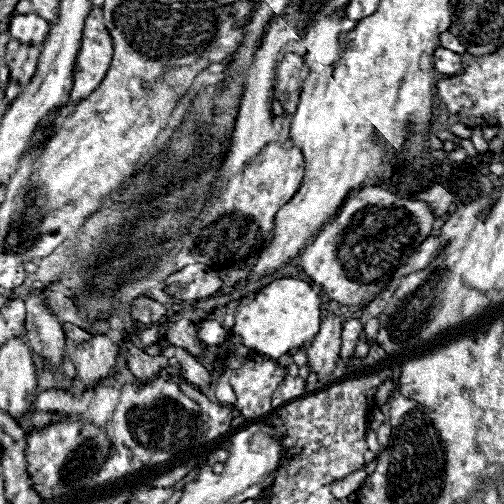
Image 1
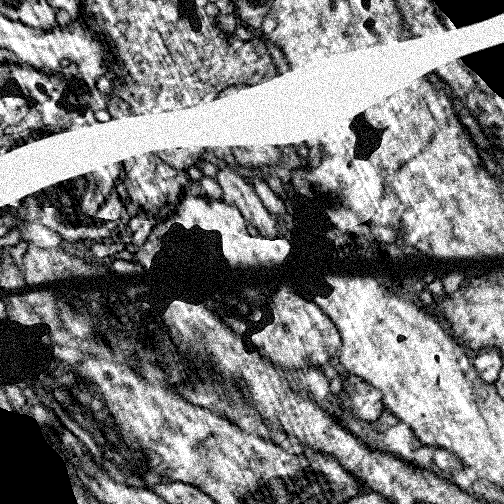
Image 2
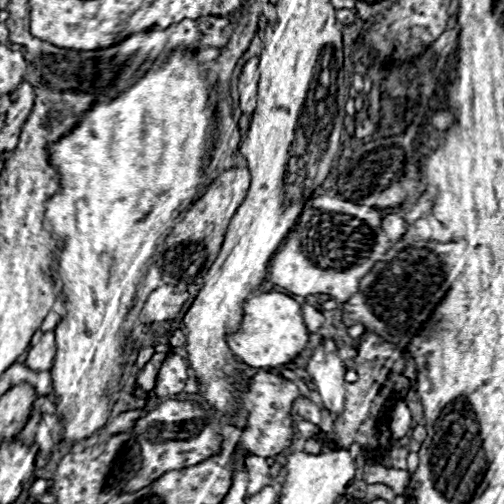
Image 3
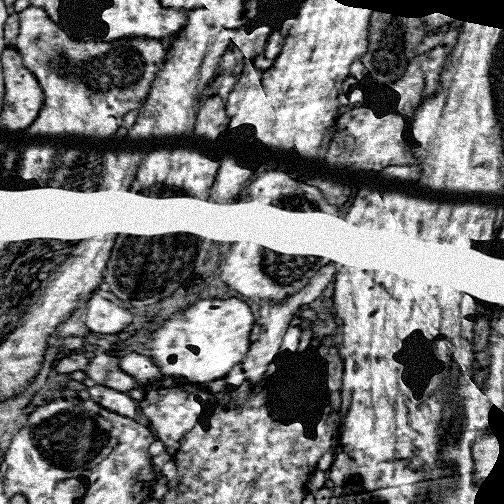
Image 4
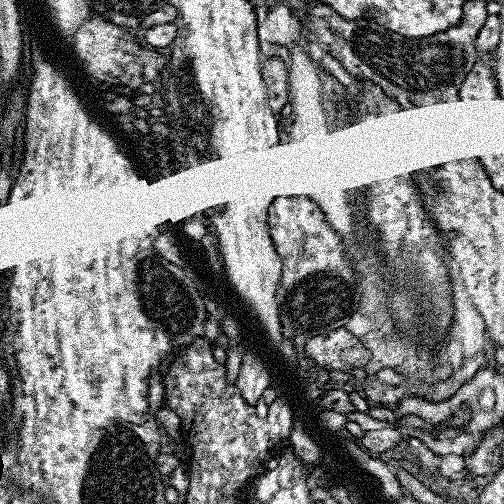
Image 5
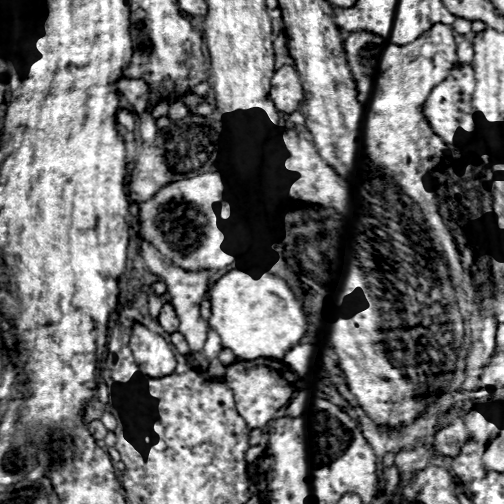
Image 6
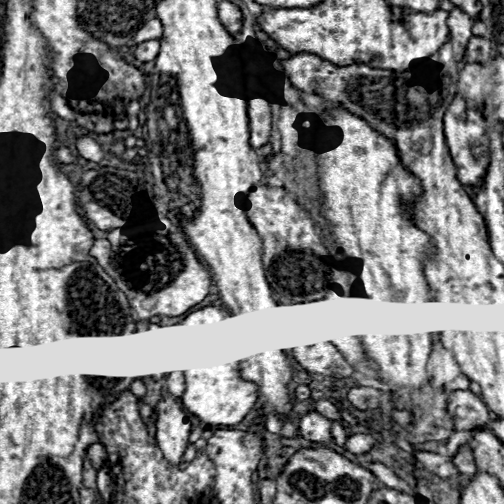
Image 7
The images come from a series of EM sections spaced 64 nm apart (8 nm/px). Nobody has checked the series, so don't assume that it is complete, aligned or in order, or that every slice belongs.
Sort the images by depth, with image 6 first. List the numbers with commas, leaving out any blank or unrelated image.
6, 4, 2, 1, 5, 7, 3

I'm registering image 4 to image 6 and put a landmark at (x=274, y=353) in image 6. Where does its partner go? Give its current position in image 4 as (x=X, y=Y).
(x=171, y=371)

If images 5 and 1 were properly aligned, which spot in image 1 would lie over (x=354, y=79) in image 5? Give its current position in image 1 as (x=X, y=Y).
(x=208, y=66)

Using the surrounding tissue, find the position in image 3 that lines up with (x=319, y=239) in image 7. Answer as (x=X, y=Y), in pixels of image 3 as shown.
(x=179, y=224)

